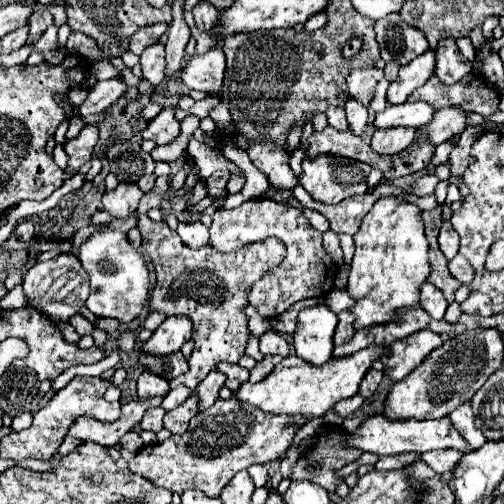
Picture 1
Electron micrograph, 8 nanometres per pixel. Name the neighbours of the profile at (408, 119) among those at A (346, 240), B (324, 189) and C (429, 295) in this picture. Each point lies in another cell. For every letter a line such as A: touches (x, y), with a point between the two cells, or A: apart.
A: apart
B: apart
C: apart

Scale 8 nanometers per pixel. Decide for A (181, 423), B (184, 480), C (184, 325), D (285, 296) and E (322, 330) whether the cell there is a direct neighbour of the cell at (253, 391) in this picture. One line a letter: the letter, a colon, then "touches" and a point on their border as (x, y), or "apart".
A: apart
B: touches (266, 411)
C: apart
D: apart
E: touches (310, 363)

